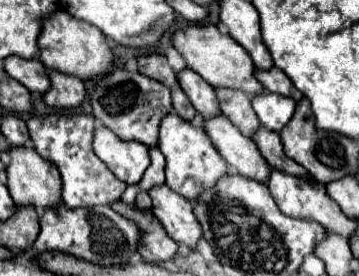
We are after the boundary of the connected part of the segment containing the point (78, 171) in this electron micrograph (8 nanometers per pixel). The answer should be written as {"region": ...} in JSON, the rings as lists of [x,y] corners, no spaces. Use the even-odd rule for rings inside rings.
{"region":[[[31,113],[27,117],[27,129],[33,139],[37,153],[59,167],[61,173],[61,199],[65,207],[93,207],[93,205],[111,205],[117,201],[123,191],[125,183],[119,181],[109,167],[93,153],[93,131],[95,131],[95,117],[85,113],[55,113],[55,115],[39,115]]]}

